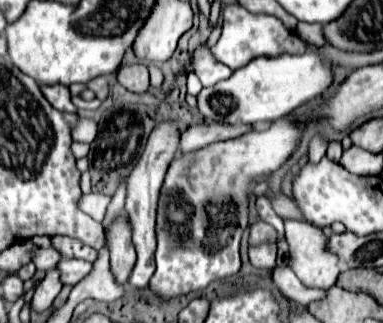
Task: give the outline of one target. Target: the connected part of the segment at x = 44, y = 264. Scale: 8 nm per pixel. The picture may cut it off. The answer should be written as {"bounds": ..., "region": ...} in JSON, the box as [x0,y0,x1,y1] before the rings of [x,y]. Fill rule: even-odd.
{"bounds":[31,246,63,270],"region":[[[53,246],[51,248],[35,248],[31,252],[31,260],[35,262],[37,268],[41,270],[49,270],[49,268],[55,268],[59,264],[59,260],[63,260],[61,252],[57,252]]]}

